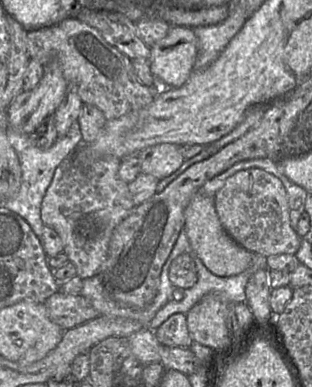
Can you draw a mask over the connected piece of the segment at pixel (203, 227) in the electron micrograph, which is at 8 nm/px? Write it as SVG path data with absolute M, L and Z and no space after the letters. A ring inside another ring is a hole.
M201 191L193 196L185 209L185 230L194 252L214 275L234 276L252 265L254 253L235 242L223 228L216 211L214 197L207 196Z

